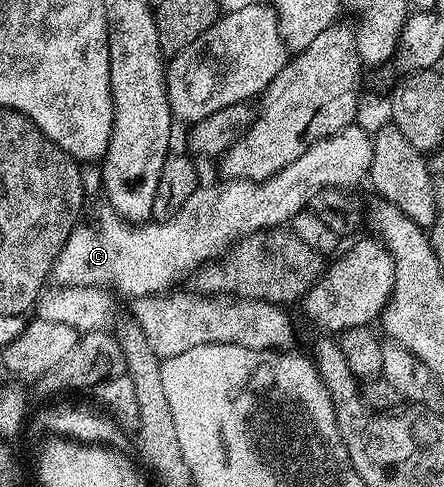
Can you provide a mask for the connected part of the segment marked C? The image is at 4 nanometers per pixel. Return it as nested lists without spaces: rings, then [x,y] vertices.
[[[352,124],[337,132],[331,138],[317,140],[305,152],[305,156],[297,156],[293,164],[289,164],[275,174],[272,178],[266,178],[264,182],[246,182],[243,179],[219,180],[216,186],[200,185],[198,190],[185,200],[185,208],[181,208],[172,216],[162,220],[151,220],[146,224],[136,224],[114,212],[106,212],[92,226],[80,224],[69,236],[69,240],[61,248],[61,252],[55,261],[53,271],[56,283],[71,283],[77,286],[97,286],[100,288],[112,288],[123,294],[128,294],[131,300],[159,296],[170,291],[174,282],[179,282],[188,277],[189,272],[194,272],[200,266],[220,254],[226,254],[235,243],[241,239],[255,234],[258,230],[269,230],[272,226],[282,226],[290,223],[310,203],[311,197],[330,186],[340,188],[355,188],[359,181],[366,179],[371,172],[371,165],[375,156],[375,139],[369,133]]]

